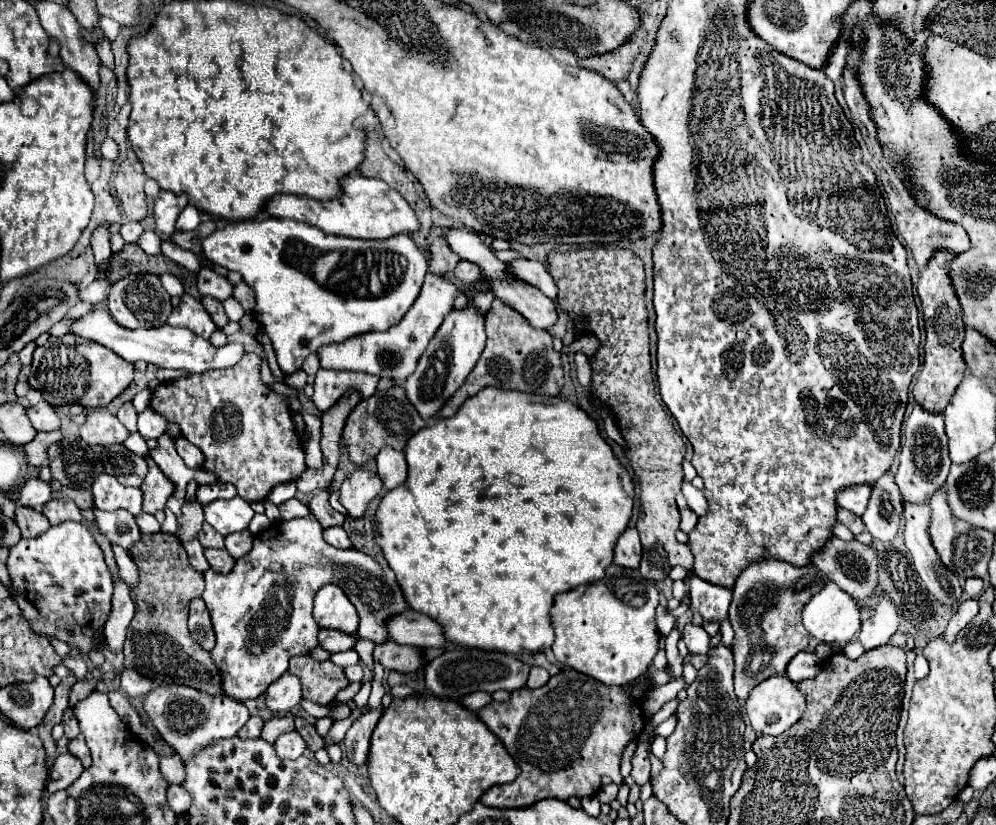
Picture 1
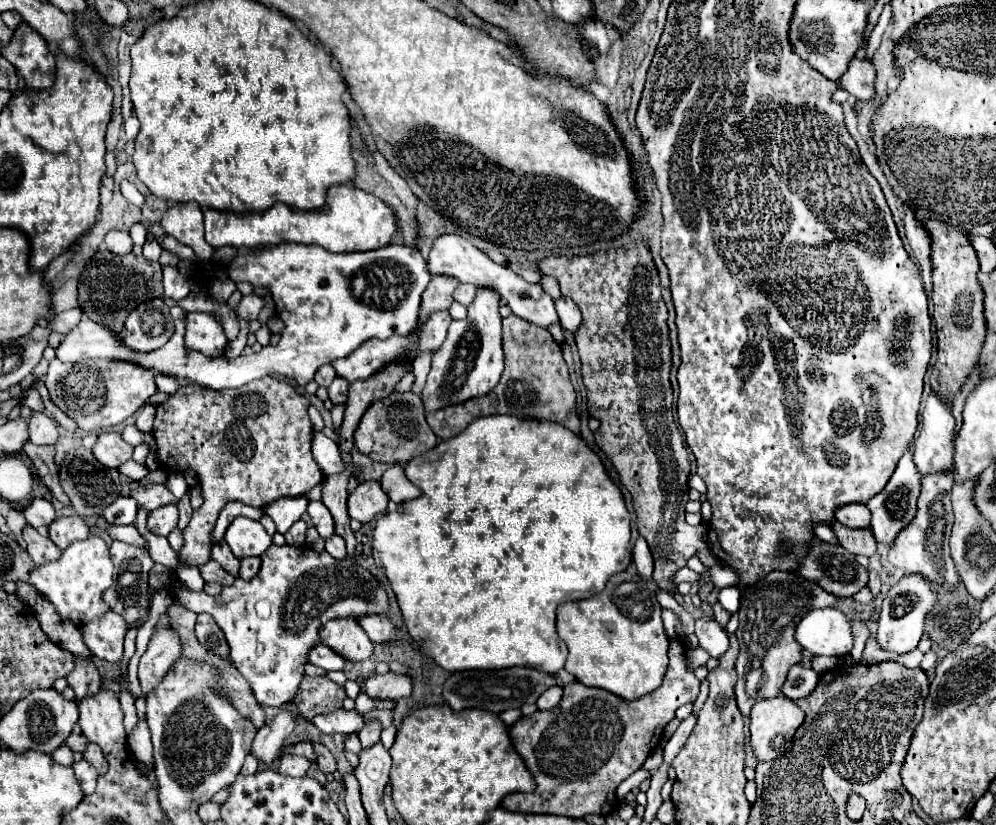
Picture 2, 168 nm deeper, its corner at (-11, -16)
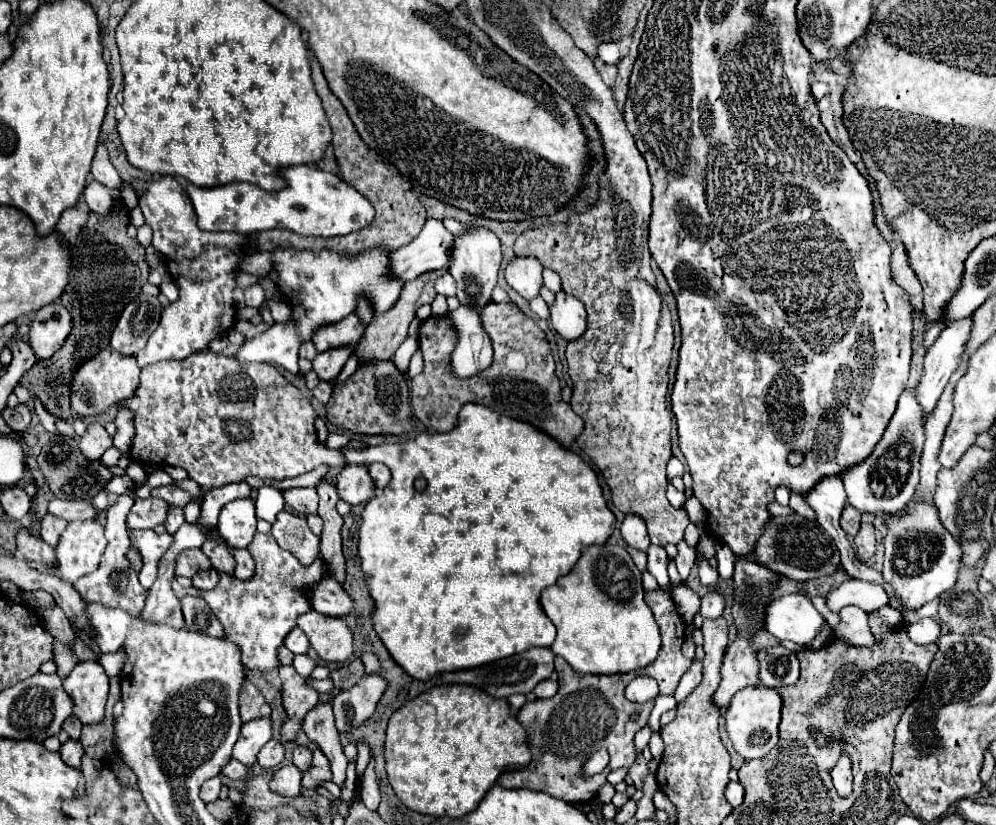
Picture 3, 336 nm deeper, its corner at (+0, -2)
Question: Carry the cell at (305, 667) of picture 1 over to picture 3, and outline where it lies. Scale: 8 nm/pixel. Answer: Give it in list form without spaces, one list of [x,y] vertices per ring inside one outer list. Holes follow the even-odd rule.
[[[280,666],[278,670],[282,678],[282,706],[286,712],[286,720],[280,728],[280,736],[282,742],[296,742],[306,712],[312,710],[312,706],[316,706],[318,702],[318,692],[306,686],[304,678],[296,674],[292,666]]]

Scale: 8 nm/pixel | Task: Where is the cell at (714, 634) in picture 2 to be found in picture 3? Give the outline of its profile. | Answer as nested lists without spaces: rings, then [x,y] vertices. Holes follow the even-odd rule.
[[[712,588],[704,598],[702,598],[702,606],[700,612],[704,618],[720,618],[722,612],[726,608],[726,598],[722,596],[722,592],[718,588]]]

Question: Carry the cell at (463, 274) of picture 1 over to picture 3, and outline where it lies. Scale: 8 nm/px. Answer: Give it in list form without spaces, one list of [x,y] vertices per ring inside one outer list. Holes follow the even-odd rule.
[[[448,272],[436,280],[436,292],[444,296],[456,296],[456,282]]]

